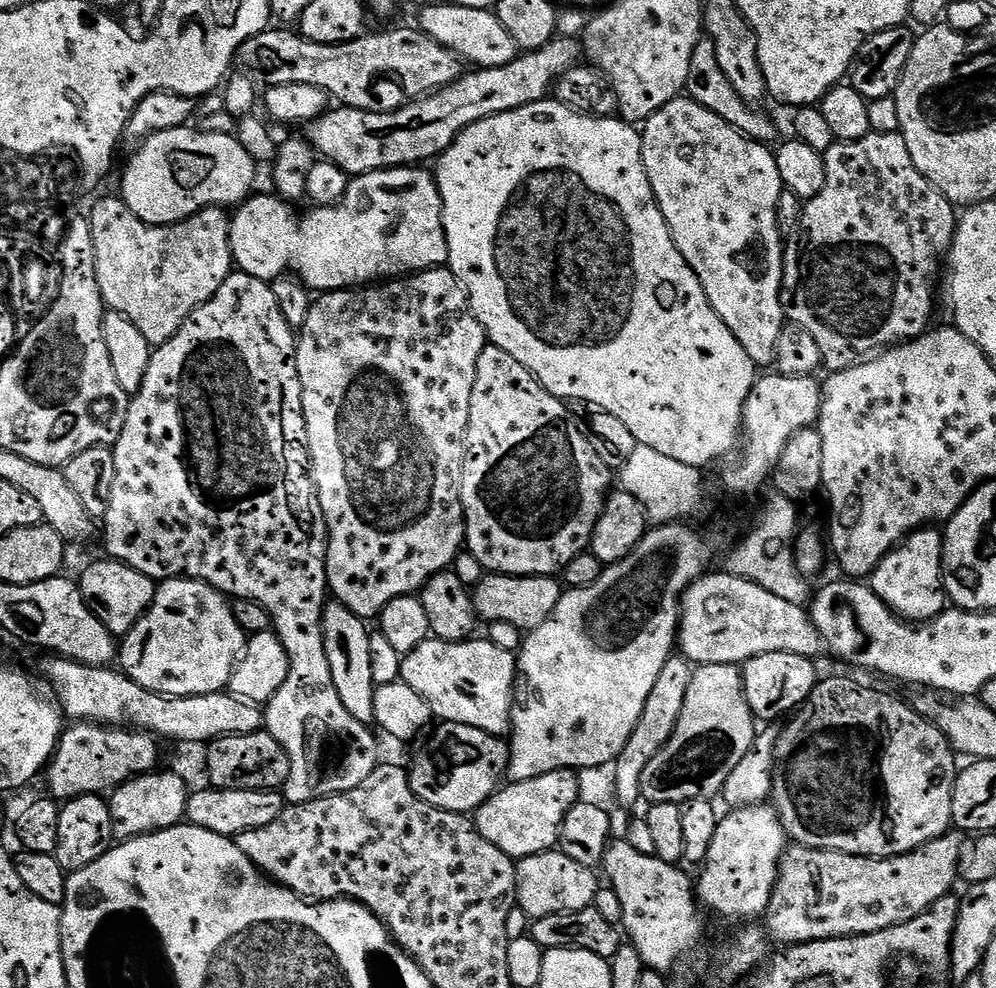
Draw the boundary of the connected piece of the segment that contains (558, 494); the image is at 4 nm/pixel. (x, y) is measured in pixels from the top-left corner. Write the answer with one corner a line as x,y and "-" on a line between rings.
490,342
485,343
482,354
478,354
478,366
476,367
476,377
474,378
474,390
470,394
470,422
468,423
468,433
464,443
464,469
462,470
462,482
460,483
460,497
464,507
464,539
467,551
482,562
485,570
492,574
502,576
550,576
555,577
563,573
566,565
574,562
578,554
589,551
592,535
596,529
598,518
604,509
604,503
608,501
610,489
614,484
614,472
598,458
598,453
590,442
578,430
578,426
570,419
570,408
565,401
556,396
552,396
545,388
518,362
518,358
510,358
506,350
494,346

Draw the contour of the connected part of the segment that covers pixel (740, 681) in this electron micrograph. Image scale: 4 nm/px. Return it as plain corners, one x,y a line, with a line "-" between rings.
702,664
693,671
690,678
690,690
686,690
686,703
682,706
682,714
678,718
678,726
674,726
674,734
670,738
670,742
666,742
666,746
662,746
662,750
658,750
658,754
654,754
654,758
650,758
650,766
646,766
646,770
642,770
642,790
641,797
649,805
661,804
662,802
670,802
671,804
685,805
689,800
706,800
716,798
721,795
726,786
726,778
730,778
734,766
738,766
738,762
742,762
742,758
746,758
746,754
752,751
758,735
758,724
752,715
750,706
746,702
746,694
744,693
744,674
743,671
735,664

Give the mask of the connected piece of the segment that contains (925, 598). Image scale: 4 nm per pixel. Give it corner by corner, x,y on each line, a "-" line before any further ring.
925,526
904,537
873,570
870,587
901,620
923,622
945,611
949,599
944,590
944,537
941,529

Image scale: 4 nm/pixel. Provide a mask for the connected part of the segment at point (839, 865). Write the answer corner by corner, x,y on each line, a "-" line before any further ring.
949,830
921,848
901,856
855,856
845,852
827,852
821,848
789,847
780,859
780,873
770,906
762,917
763,927
780,946
791,946
815,940
833,940
839,936
865,936
895,924
910,922
934,906
934,902
949,895
952,887
958,884
958,862
965,843
965,837
959,831

